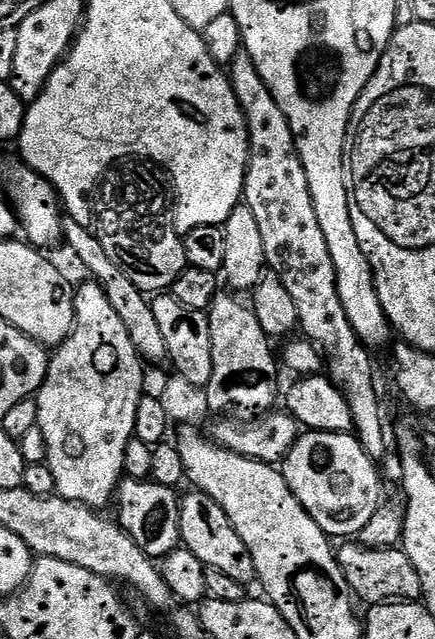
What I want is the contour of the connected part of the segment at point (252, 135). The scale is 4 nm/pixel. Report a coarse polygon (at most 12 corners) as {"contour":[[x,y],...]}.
{"contour":[[250,55],[228,74],[248,125],[242,198],[301,334],[386,455],[372,351],[340,305],[292,125]]}

